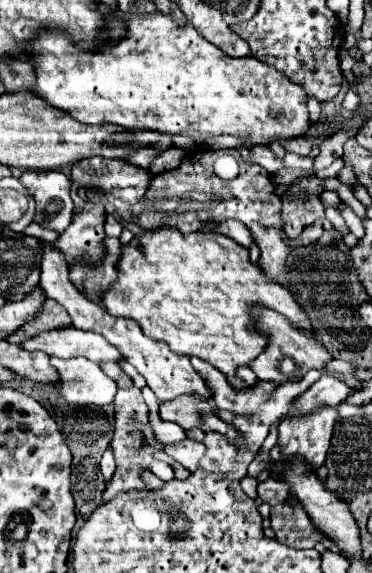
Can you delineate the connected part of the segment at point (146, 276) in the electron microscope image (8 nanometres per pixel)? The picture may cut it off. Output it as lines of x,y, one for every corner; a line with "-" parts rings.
177,229
145,231
145,233
137,235
137,237
133,237
133,241
129,243
129,247
123,247
123,257
119,259
117,269
119,269
119,273
121,273
121,275
119,275
119,281
113,283
111,289
103,295
103,305
107,307
107,311
109,311
111,315
115,315
115,317
125,317
125,319
133,319
133,321
141,327
141,331
143,331
147,337
151,337
151,339
155,339
155,341
167,343
173,353
179,353
179,355
195,355
195,357
199,357
199,359
203,359
203,361
209,361
213,367
217,367
217,369
219,369
223,375
227,375
227,377
233,377
235,371
237,371
237,367
249,365
249,363
257,357
257,353
263,353
263,349
267,347
267,339
265,339
259,331
255,331
253,317
251,317
251,307
253,307
253,305
261,305
261,307
273,309
273,311
285,315
285,317
291,321
291,325
297,327
299,331
309,331
309,333
313,333
313,325
311,325
307,313
301,309
301,305
297,303
297,299
291,297
289,289
283,287
281,283
277,283
275,279
265,277
263,269
259,269
257,265
253,265
253,263
249,261
249,251
247,251
245,247
237,245
235,241
229,241
229,237
221,237
219,233
201,233
201,231
197,231
197,233
183,235
183,233
179,233

